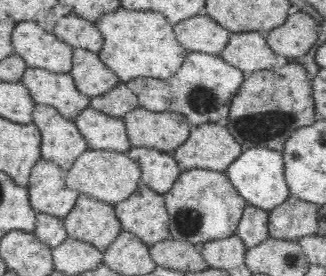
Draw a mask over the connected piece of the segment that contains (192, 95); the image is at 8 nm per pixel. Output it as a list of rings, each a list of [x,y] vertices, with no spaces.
[[[189,52],[179,71],[166,84],[170,87],[171,109],[187,118],[191,127],[205,123],[215,123],[227,127],[229,117],[229,103],[241,83],[243,72],[229,65],[221,55]]]

